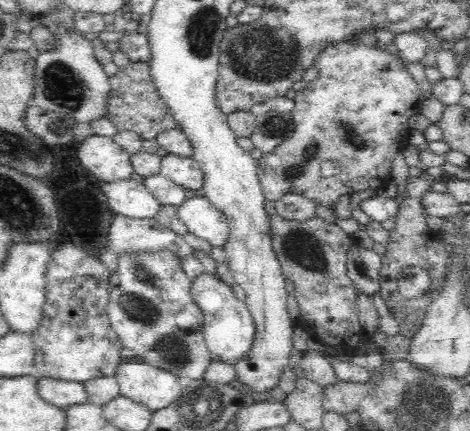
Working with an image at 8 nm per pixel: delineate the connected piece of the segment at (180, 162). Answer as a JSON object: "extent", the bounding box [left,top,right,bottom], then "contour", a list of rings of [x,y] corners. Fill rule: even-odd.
{"extent":[161,153,203,191],"contour":[[[171,153],[162,156],[161,174],[184,189],[196,191],[203,188],[203,171],[192,156],[182,157]]]}

